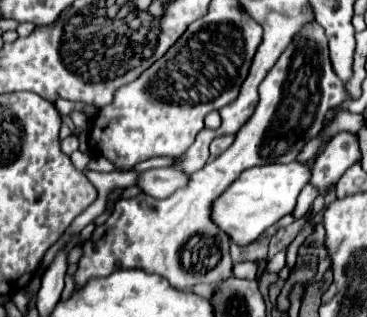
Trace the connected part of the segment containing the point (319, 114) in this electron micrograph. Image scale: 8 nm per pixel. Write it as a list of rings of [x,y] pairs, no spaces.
[[[314,22],[314,24],[306,26],[302,30],[302,34],[298,38],[294,38],[294,42],[278,58],[276,66],[272,66],[272,70],[262,80],[258,94],[260,94],[258,106],[256,106],[254,114],[250,116],[250,120],[236,134],[234,144],[226,152],[222,152],[216,160],[208,162],[202,170],[194,172],[190,186],[174,192],[172,196],[168,196],[164,200],[152,198],[148,194],[138,194],[136,198],[122,198],[116,202],[116,208],[110,214],[110,218],[104,224],[94,228],[92,236],[96,236],[96,238],[90,238],[82,246],[82,258],[80,258],[78,270],[74,274],[76,290],[82,288],[92,278],[110,276],[112,272],[122,270],[122,268],[140,268],[146,272],[162,274],[174,288],[182,288],[182,290],[190,290],[202,282],[220,284],[232,276],[232,258],[230,258],[228,236],[222,234],[222,230],[212,220],[214,200],[218,196],[222,196],[226,192],[226,188],[244,170],[248,170],[252,166],[272,164],[272,162],[284,162],[284,164],[294,162],[296,154],[302,150],[302,146],[322,130],[326,112],[330,108],[350,100],[350,94],[346,92],[344,84],[338,80],[338,76],[334,74],[334,70],[330,66],[328,42],[326,42],[326,36],[324,36],[324,30],[320,24]]]

